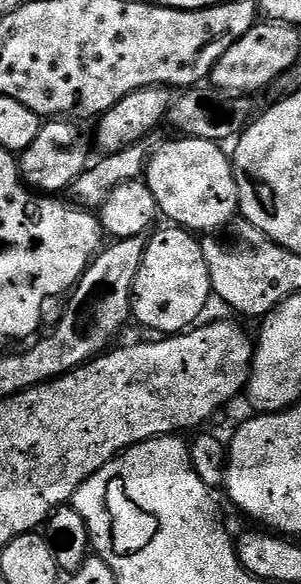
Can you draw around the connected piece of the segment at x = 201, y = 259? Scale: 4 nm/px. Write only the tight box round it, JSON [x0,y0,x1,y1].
[131,226,213,337]

